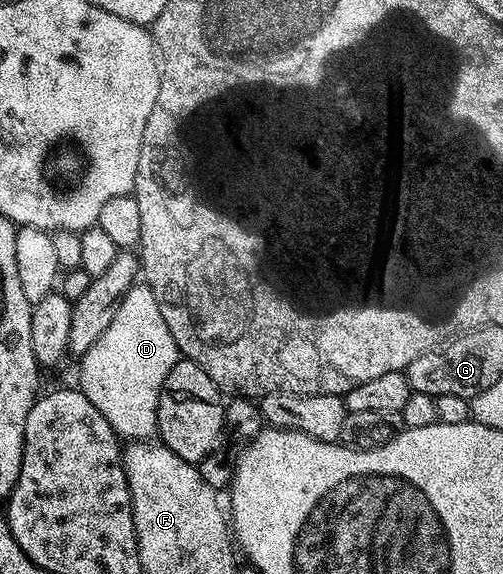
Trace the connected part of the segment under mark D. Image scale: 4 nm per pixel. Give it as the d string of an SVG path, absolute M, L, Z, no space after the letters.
M135 285L121 298L111 325L99 337L95 353L80 356L81 383L79 390L85 394L87 401L107 417L113 430L125 441L149 441L157 435L157 406L159 393L167 373L176 365L179 352L175 345L175 337L171 337L171 329L167 329L167 321L163 321L163 313L159 313L159 301L155 301L155 293L151 293L148 285Z

